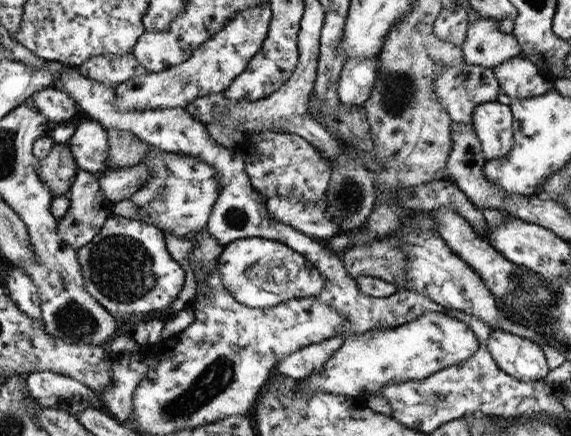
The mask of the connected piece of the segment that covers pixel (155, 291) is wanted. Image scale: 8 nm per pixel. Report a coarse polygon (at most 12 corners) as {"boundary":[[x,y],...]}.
{"boundary":[[113,213],[77,250],[122,323],[167,310],[185,270],[163,230]]}

